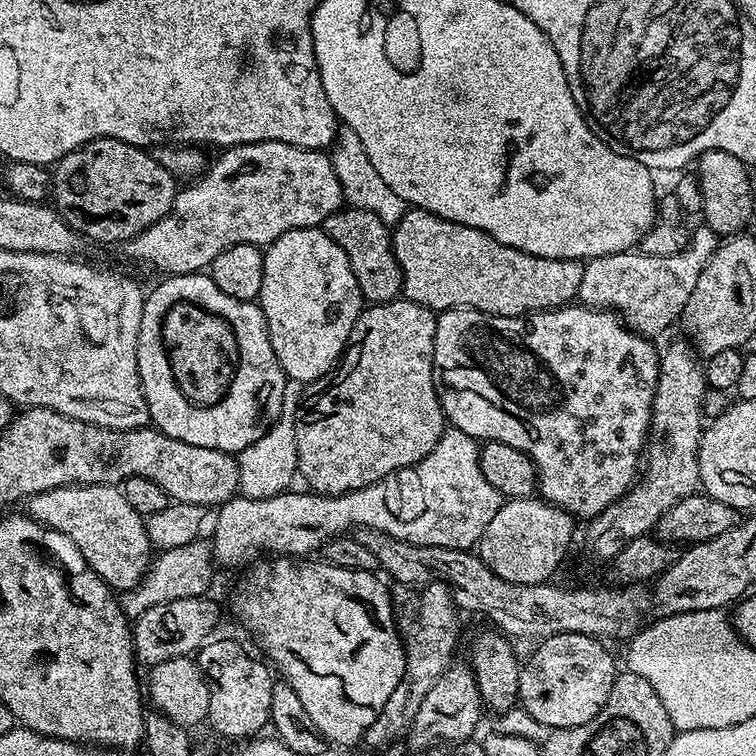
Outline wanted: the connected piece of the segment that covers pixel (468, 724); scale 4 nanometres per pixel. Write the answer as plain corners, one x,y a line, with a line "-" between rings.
453,662
438,678
438,682
426,694
422,706
418,706
418,714
406,733
406,741
412,748
427,750
437,744
464,742
480,724
480,691
476,685
476,675
467,663

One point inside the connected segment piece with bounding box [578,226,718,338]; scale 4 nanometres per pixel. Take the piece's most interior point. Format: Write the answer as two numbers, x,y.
648,294

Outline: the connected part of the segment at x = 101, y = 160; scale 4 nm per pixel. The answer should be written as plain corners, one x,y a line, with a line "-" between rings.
105,136
101,140
91,140
90,143
75,148
56,161
50,172
50,196
56,211
85,241
97,240
100,244
119,245
154,226
154,222
161,220
171,210
177,191
177,177
166,170
166,166
159,164
151,151

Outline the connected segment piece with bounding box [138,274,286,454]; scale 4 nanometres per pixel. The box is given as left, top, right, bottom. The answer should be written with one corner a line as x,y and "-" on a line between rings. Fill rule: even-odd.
208,274
169,275
153,292
147,293
138,330
138,370
151,423
159,428
162,434
178,438
182,442
190,442
190,446
206,446
210,450
238,454
246,446
258,442
258,438
268,432
286,408
286,377
274,354
274,346
270,346
266,318
259,303
222,294
222,290
218,290
218,286
-
208,308
212,312
218,312
220,316
224,314
232,322
238,334
238,344
242,348
242,366
236,382
224,388
222,404
210,410
196,410
184,402
180,390
174,386
174,374
170,374
170,364
166,364
166,358
162,354
158,330
162,330
162,320
166,314
182,314
184,318
188,318
188,322
194,324
198,316
200,320
208,320
-
184,310
200,310
200,314
188,314
-
174,408
178,416
184,416
182,424
174,424

